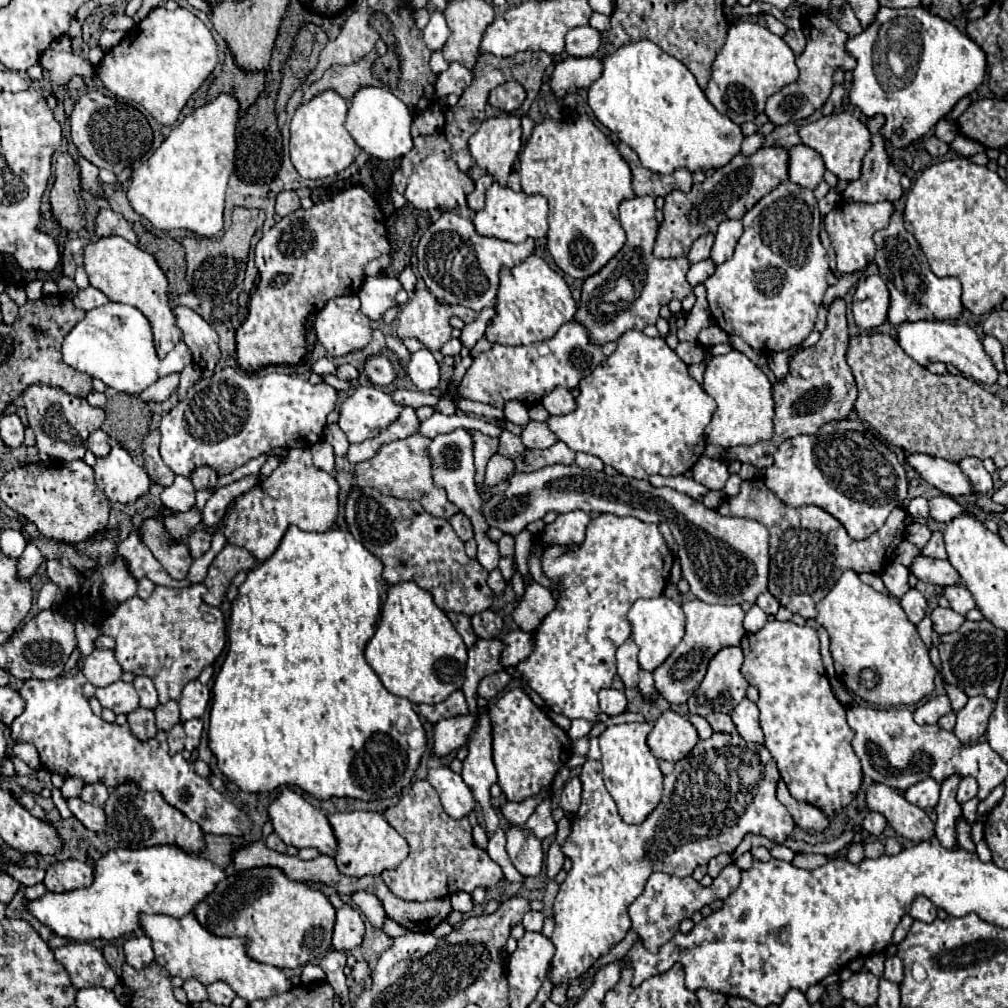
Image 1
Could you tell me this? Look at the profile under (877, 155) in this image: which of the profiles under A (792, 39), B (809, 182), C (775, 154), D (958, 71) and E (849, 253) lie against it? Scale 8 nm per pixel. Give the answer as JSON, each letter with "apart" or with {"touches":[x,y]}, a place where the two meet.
{"A":"apart","B":"apart","C":"apart","D":{"touches":[881,127]},"E":{"touches":[869,202]}}

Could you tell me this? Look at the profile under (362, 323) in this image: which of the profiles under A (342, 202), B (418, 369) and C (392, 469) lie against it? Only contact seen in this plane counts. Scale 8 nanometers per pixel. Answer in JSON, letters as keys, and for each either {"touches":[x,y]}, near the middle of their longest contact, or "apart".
{"A":{"touches":[333,299]},"B":"apart","C":"apart"}

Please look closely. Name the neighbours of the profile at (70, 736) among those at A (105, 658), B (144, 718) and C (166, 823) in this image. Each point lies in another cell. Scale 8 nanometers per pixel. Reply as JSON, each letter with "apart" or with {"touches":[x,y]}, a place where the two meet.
{"A":{"touches":[83,673]},"B":{"touches":[135,735]},"C":{"touches":[164,801]}}

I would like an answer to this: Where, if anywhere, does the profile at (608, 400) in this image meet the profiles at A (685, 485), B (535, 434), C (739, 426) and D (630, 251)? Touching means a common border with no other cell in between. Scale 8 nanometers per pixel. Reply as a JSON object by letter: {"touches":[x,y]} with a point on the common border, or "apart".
{"A":{"touches":[665,476]},"B":{"touches":[551,431]},"C":{"touches":[712,412]},"D":{"touches":[627,331]}}

